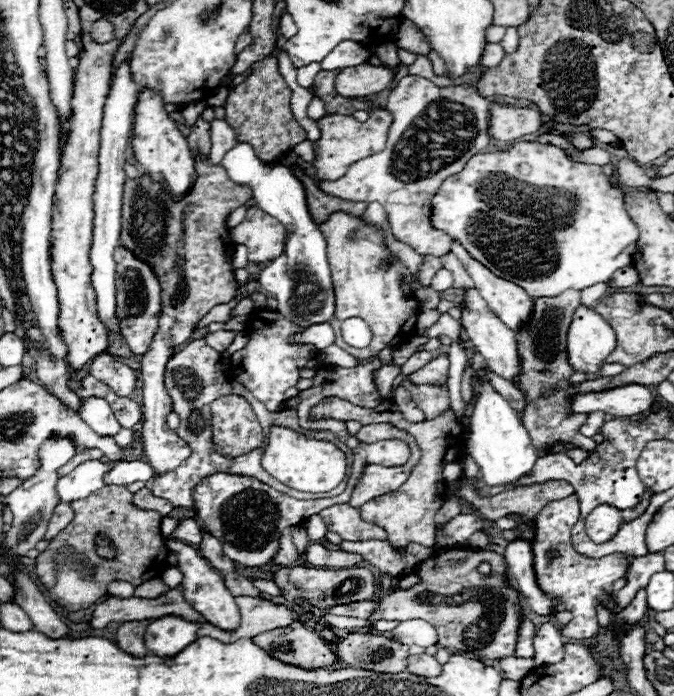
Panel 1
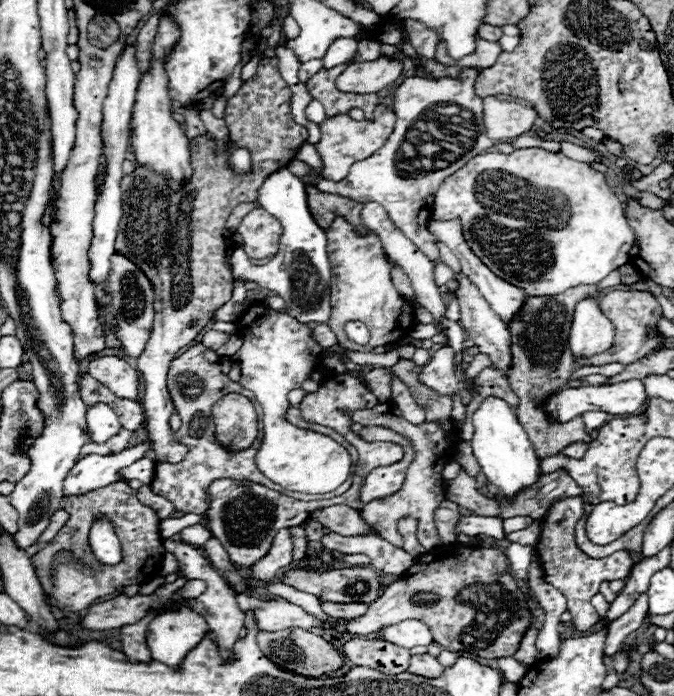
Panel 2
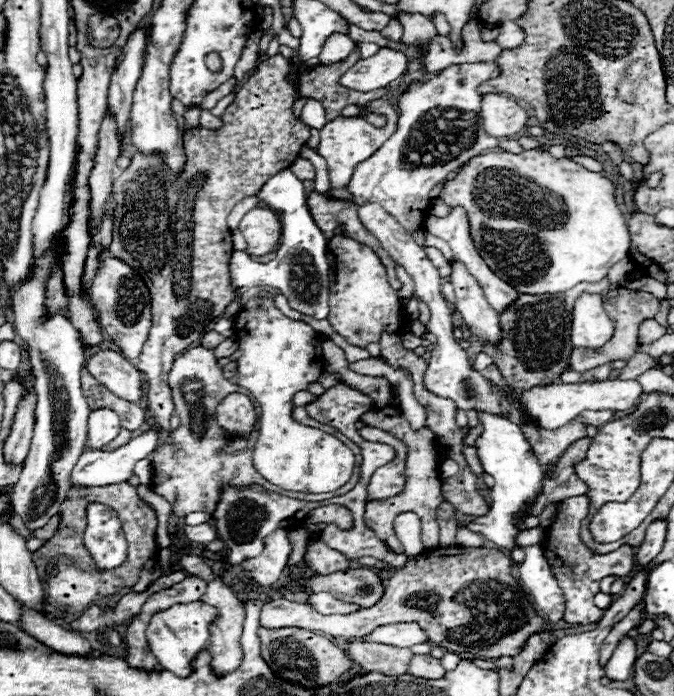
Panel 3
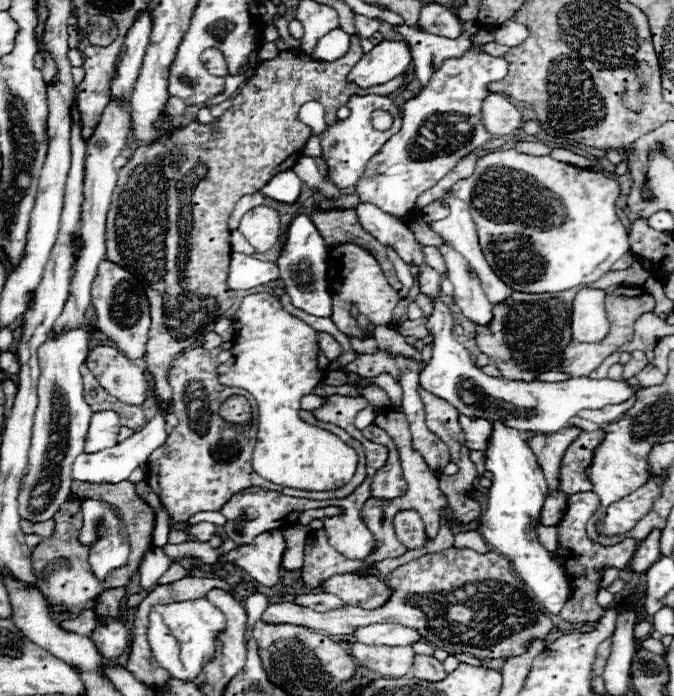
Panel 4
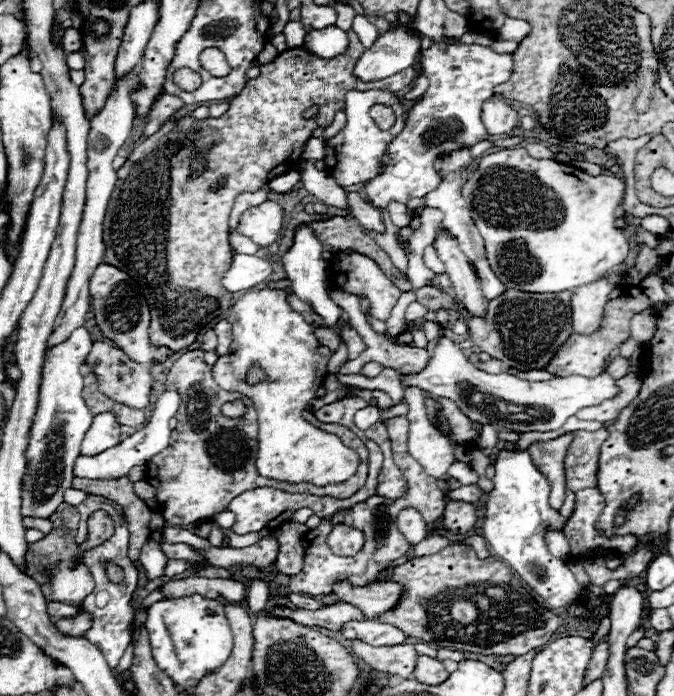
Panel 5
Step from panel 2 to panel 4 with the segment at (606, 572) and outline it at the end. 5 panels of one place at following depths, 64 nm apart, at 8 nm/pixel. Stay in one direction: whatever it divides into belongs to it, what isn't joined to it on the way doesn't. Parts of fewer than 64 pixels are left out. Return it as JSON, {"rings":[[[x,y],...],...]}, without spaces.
{"rings":[[[578,492],[572,494],[568,498],[568,510],[564,514],[564,518],[558,524],[558,534],[560,534],[560,552],[554,554],[554,558],[560,562],[560,566],[564,568],[564,572],[570,576],[572,582],[572,596],[566,602],[566,606],[562,608],[560,616],[566,622],[592,622],[592,620],[600,620],[600,616],[604,614],[604,608],[598,606],[596,602],[596,592],[598,592],[598,580],[600,574],[608,568],[608,566],[616,566],[618,570],[626,570],[630,558],[634,556],[636,548],[640,546],[638,540],[622,540],[614,546],[602,546],[598,542],[592,542],[586,534],[586,522],[594,516],[594,512],[598,510],[600,500],[594,492]]]}

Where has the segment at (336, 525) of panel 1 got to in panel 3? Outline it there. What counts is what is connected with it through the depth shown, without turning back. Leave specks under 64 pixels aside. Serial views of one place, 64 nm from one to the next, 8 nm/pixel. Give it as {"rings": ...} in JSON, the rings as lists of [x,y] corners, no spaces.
{"rings":[[[322,506],[322,508],[316,508],[314,512],[308,512],[306,524],[318,524],[318,522],[336,522],[340,528],[350,528],[352,526],[352,514],[348,508],[342,508],[342,506]]]}

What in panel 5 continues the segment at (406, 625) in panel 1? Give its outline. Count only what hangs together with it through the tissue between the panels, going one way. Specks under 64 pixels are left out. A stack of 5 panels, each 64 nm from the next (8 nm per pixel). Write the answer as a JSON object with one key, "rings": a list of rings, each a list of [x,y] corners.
{"rings":[[[350,620],[342,626],[340,634],[348,640],[364,640],[372,646],[396,646],[406,642],[406,636],[392,624],[382,624],[376,620]]]}

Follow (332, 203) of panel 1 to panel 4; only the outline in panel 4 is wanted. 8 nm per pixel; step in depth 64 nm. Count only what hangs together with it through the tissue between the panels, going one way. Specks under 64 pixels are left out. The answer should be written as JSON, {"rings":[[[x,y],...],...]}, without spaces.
{"rings":[[[314,210],[312,220],[314,220],[314,226],[318,228],[318,232],[324,236],[326,246],[338,246],[338,244],[348,242],[348,244],[356,244],[356,246],[368,250],[378,260],[378,264],[384,268],[388,282],[396,290],[400,290],[400,282],[396,278],[396,272],[392,270],[392,264],[386,258],[384,246],[360,226],[354,210],[332,210],[332,212]]]}

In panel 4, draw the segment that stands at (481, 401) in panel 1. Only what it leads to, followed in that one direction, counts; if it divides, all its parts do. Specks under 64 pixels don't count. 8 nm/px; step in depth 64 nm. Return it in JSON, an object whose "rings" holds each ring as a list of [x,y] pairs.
{"rings":[[[492,422],[492,426],[494,434],[486,452],[486,470],[492,472],[492,488],[488,492],[486,514],[480,520],[480,534],[494,552],[510,560],[514,572],[526,582],[548,614],[556,616],[570,598],[570,580],[562,572],[562,566],[538,542],[536,528],[540,524],[544,500],[548,498],[548,482],[532,450],[520,438],[520,432],[506,428],[502,422]]]}

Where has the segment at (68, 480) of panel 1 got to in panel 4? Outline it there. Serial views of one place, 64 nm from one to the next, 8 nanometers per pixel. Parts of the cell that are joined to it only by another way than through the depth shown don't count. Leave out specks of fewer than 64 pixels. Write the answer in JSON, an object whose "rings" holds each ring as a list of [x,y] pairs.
{"rings":[[[158,408],[158,412],[154,414],[152,420],[148,420],[148,424],[136,432],[134,436],[126,438],[124,442],[118,442],[116,446],[112,448],[106,448],[102,452],[94,452],[94,454],[82,454],[76,458],[74,462],[74,468],[72,468],[72,476],[74,480],[80,480],[80,482],[90,482],[90,484],[116,484],[116,482],[122,482],[122,480],[128,480],[128,476],[132,474],[134,468],[146,464],[146,460],[150,458],[150,454],[160,448],[168,438],[168,432],[166,432],[166,414]]]}

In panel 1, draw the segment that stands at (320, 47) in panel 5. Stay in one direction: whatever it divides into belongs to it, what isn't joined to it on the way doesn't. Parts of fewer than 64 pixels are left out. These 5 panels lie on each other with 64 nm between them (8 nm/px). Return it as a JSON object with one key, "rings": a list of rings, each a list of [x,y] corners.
{"rings":[[[344,40],[338,44],[322,62],[322,70],[334,70],[334,68],[346,68],[346,66],[358,66],[366,62],[368,52],[354,40]]]}

